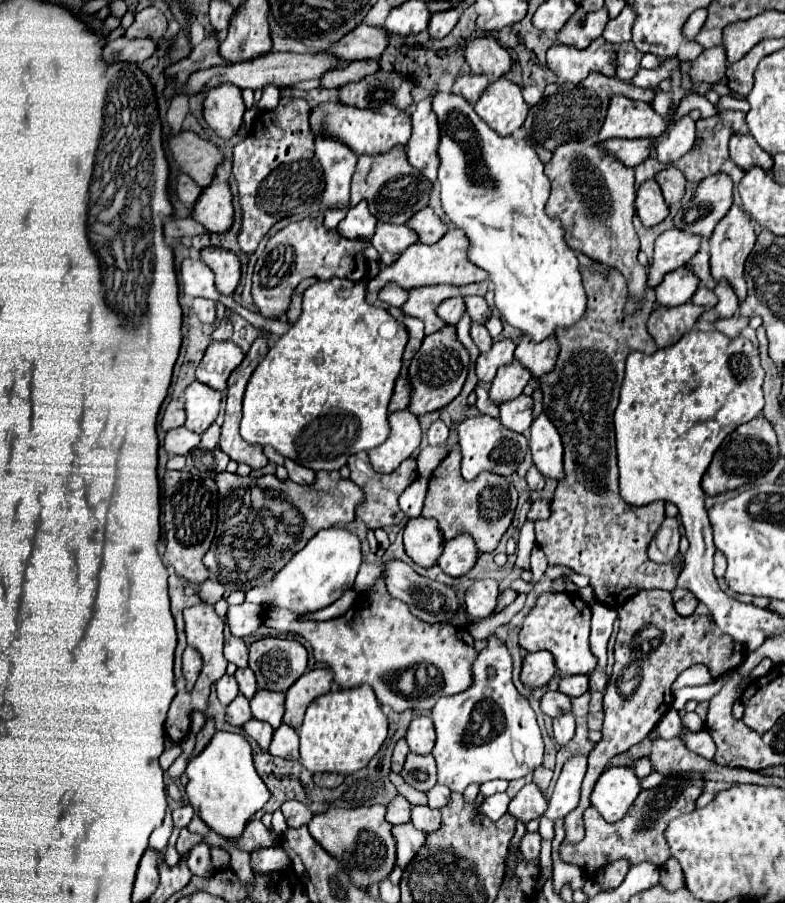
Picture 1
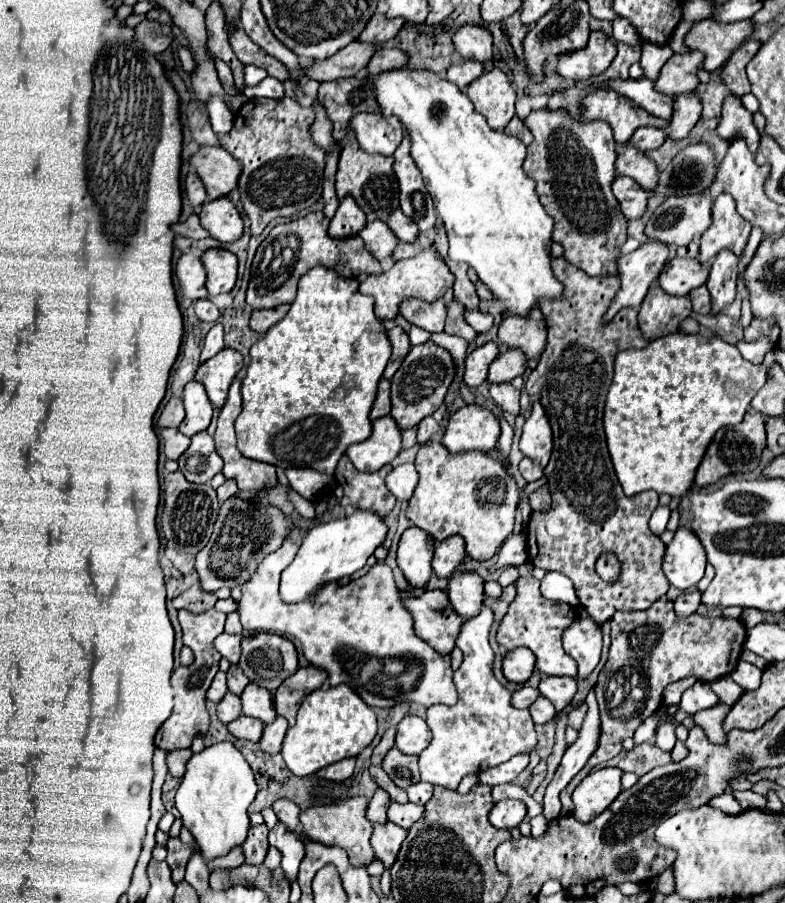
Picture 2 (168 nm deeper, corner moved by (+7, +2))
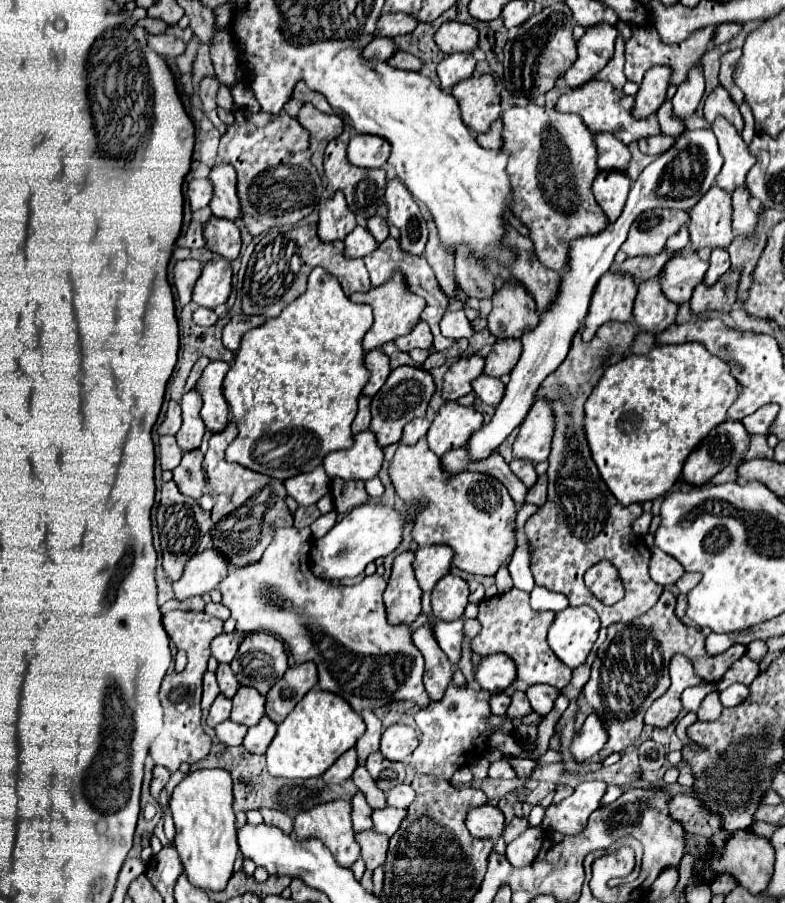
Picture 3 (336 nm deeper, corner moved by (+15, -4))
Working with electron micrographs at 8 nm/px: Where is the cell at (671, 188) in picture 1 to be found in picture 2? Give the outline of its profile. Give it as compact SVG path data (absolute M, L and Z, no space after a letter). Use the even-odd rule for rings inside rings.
M630 145L618 147L618 161L616 161L618 175L628 175L636 183L640 183L646 191L654 191L660 181L660 171L652 159L644 153L638 153Z

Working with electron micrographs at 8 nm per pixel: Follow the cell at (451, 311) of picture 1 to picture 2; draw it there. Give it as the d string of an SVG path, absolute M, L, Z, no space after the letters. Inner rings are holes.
M410 297L400 303L400 313L406 317L408 323L414 323L414 325L434 333L434 331L444 329L448 311L446 311L444 299L438 299L436 303L428 303L428 301Z

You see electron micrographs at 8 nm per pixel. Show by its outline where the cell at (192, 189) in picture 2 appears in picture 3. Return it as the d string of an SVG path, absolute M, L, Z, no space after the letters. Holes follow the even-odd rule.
M192 179L188 185L188 199L190 199L192 211L206 207L212 199L212 193L214 193L214 187L210 179Z

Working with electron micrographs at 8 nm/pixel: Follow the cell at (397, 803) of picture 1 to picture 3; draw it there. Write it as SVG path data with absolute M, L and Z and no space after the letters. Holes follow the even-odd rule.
M360 791L352 797L352 823L354 823L356 833L364 829L372 829L372 809L368 807Z

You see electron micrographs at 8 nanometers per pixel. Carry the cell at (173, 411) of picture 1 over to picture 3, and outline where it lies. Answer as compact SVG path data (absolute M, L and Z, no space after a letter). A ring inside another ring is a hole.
M170 401L168 411L166 411L166 419L158 427L158 435L176 435L180 431L180 427L182 427L180 405L176 401Z

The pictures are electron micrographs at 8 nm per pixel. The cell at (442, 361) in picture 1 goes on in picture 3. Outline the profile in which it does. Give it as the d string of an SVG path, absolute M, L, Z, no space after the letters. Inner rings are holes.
M408 365L394 369L388 375L382 389L372 397L370 431L376 435L376 443L380 447L388 447L392 443L398 443L400 437L402 437L404 425L410 423L416 417L426 415L426 407L428 407L428 401L430 401L432 393L434 393L434 381L432 381L432 375L428 371L408 367Z

